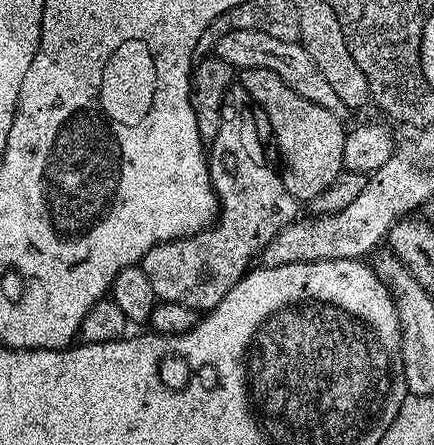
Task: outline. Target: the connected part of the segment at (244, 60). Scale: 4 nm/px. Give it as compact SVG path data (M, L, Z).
M236 30L230 35L222 35L221 38L216 39L214 47L216 47L214 56L231 65L233 70L274 71L274 75L278 75L294 91L298 91L298 95L302 95L302 99L310 99L310 103L318 103L318 107L326 107L326 111L334 114L339 114L344 109L342 99L338 99L338 95L334 95L330 83L326 83L326 79L322 79L322 71L318 71L318 67L314 67L314 59L310 59L310 55L306 55L304 46L297 42L283 42L281 39L274 39L273 36L266 35L263 31Z

